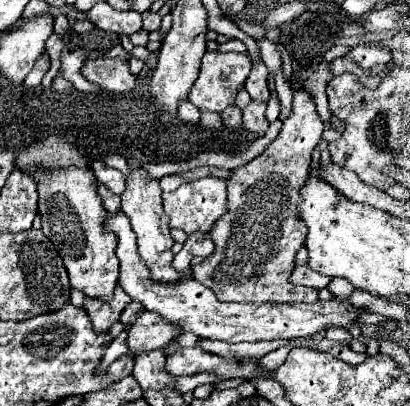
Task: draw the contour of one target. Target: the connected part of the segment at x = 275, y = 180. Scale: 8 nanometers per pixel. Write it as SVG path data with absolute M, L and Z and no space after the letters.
M301 88L293 96L293 112L283 122L279 136L257 158L231 170L227 178L227 212L213 224L209 232L215 242L215 252L213 256L205 258L201 264L191 266L193 278L209 286L219 300L242 303L290 303L290 300L293 302L317 300L317 292L319 292L317 288L291 284L289 276L291 270L295 270L295 254L305 244L305 236L307 236L307 226L301 224L297 212L299 188L303 186L303 180L307 180L309 176L311 154L321 140L321 132L323 132L323 122L317 114L315 102Z

